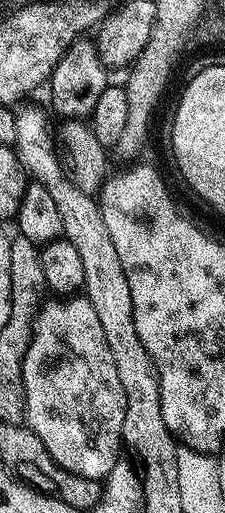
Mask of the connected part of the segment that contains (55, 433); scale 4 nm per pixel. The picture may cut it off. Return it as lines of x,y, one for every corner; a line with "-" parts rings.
82,294
50,299
38,310
28,354
24,354
24,424
34,431
40,442
44,442
44,450
48,450
48,454
52,454
52,458
64,470
102,482
124,452
124,386
120,386
120,373
116,371
112,350
108,350
108,338
104,338
104,329
100,326
100,317
96,315
92,302
88,302

